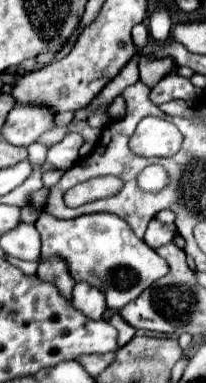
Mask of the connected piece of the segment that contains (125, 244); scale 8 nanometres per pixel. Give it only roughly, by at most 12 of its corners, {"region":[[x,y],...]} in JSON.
{"region":[[111,213],[35,221],[43,259],[123,309],[169,271]]}

